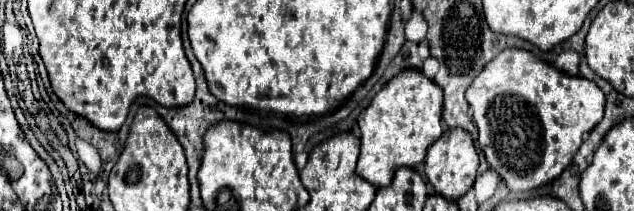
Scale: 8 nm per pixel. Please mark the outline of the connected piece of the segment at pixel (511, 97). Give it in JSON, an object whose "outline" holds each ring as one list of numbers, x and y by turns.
{"outline":[[507,48,473,80,467,90,467,102,473,110,473,120,479,128,479,146,485,152,489,168,495,170,513,192,523,192,559,178,581,146,583,134,601,122,605,94,591,80,569,76,527,50]]}

